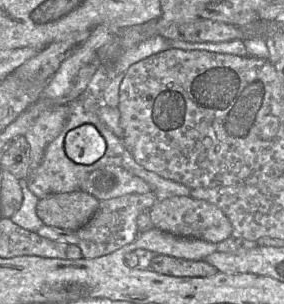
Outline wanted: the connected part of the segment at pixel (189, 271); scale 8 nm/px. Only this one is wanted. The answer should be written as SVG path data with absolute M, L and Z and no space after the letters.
M155 255L149 268L159 274L176 277L209 277L218 272L206 261L192 261L167 255Z

